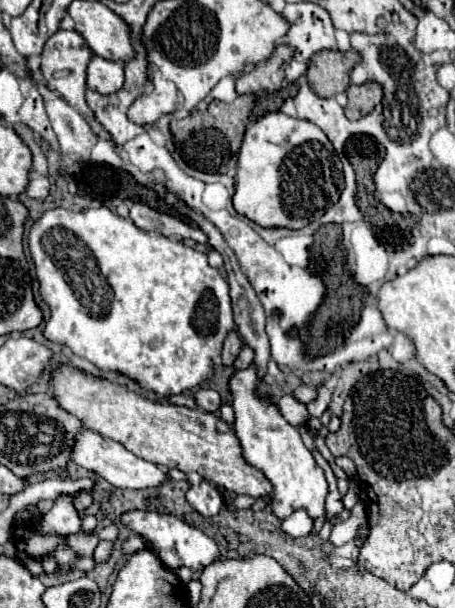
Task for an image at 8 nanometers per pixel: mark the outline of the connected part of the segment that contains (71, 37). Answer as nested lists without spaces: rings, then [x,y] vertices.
[[[58,30],[44,44],[40,72],[42,72],[44,80],[48,82],[48,90],[60,92],[62,100],[66,100],[70,106],[74,106],[86,118],[86,122],[90,124],[90,128],[94,130],[94,134],[98,138],[114,142],[112,136],[104,130],[104,126],[94,118],[92,110],[88,108],[88,104],[84,100],[84,92],[86,92],[86,64],[90,62],[90,58],[92,58],[92,52],[86,48],[86,42],[82,40],[82,36],[78,36],[78,32],[74,32],[74,30]]]

